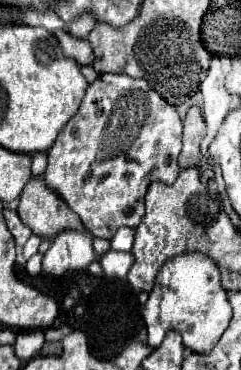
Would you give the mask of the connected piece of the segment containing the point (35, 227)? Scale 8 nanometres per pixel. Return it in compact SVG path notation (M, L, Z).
M33 178L23 188L19 200L19 218L41 238L55 238L63 230L81 230L83 224L75 212L59 200L49 188L43 188L43 178Z

